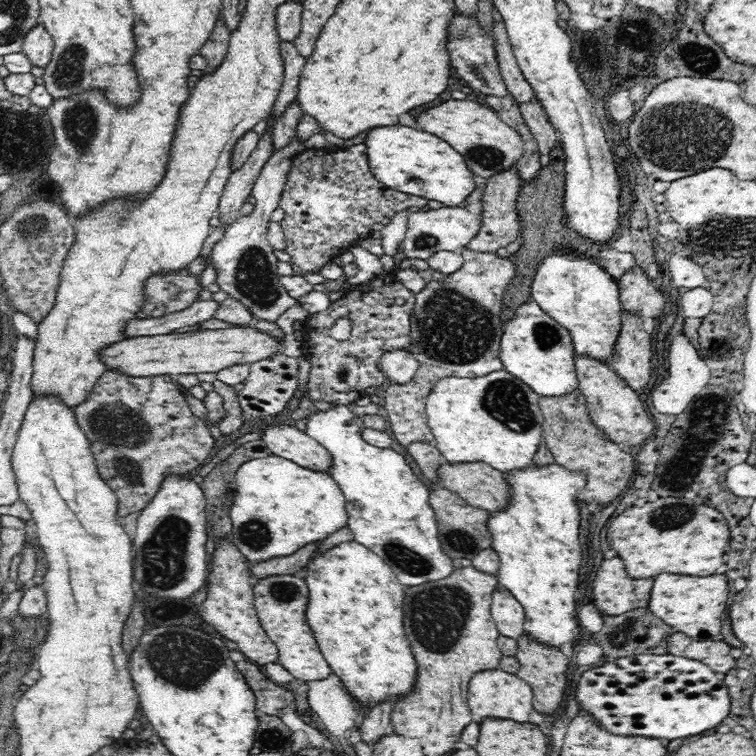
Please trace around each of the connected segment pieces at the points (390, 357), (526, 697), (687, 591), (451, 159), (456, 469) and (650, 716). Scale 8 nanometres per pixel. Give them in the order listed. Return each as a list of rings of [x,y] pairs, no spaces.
[[[391,350],[378,359],[378,369],[394,384],[410,382],[418,368],[418,360],[410,350]]]
[[[488,669],[472,675],[468,683],[468,702],[472,721],[480,724],[486,717],[512,719],[516,722],[528,722],[533,710],[533,690],[518,675],[498,669]]]
[[[660,574],[654,580],[650,610],[674,628],[674,633],[681,632],[696,640],[710,640],[720,634],[722,614],[726,612],[728,602],[728,580],[722,574],[694,578],[682,574]]]
[[[399,123],[372,127],[366,131],[364,144],[372,174],[390,188],[428,200],[438,200],[444,206],[452,207],[462,205],[466,197],[472,195],[475,190],[474,179],[472,179],[473,172],[467,167],[465,158],[444,139],[438,138],[428,131],[423,131],[420,128],[414,129]]]
[[[484,461],[444,462],[438,467],[437,480],[442,488],[455,492],[470,506],[490,512],[503,509],[509,499],[509,484],[502,471]]]
[[[670,653],[621,656],[590,667],[578,680],[575,701],[610,734],[664,740],[710,730],[731,711],[731,698],[722,674],[696,659]]]

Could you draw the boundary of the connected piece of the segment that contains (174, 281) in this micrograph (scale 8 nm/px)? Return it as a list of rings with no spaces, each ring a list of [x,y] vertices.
[[[186,267],[149,276],[144,283],[146,302],[142,311],[148,318],[181,312],[199,300],[200,292],[205,287],[200,283],[200,276],[188,273]]]

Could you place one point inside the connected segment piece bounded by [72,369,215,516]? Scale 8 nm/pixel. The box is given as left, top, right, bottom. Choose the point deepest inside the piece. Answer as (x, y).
(141, 429)

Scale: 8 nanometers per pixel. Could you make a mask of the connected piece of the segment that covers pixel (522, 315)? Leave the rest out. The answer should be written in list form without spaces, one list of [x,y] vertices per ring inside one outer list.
[[[534,300],[522,304],[504,326],[500,344],[503,369],[524,381],[540,396],[570,394],[579,388],[575,370],[574,343],[570,332],[551,318]]]

